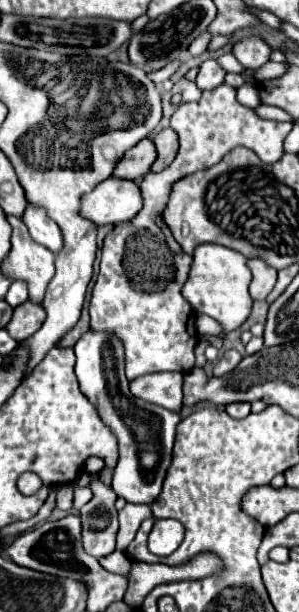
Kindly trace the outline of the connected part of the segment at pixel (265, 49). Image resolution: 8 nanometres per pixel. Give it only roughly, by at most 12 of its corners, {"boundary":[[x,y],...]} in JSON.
{"boundary":[[259,37],[235,43],[233,55],[245,69],[269,61],[271,47]]}

